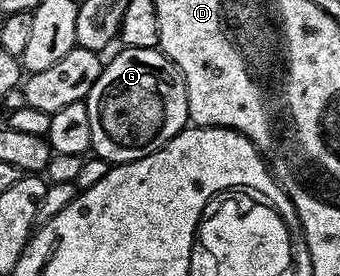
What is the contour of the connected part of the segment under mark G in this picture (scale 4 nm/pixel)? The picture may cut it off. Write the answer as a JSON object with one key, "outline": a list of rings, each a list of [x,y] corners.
{"outline":[[[128,48],[107,59],[96,86],[85,98],[92,126],[93,155],[111,166],[127,164],[160,150],[187,127],[188,98],[178,68],[158,48]]]}

